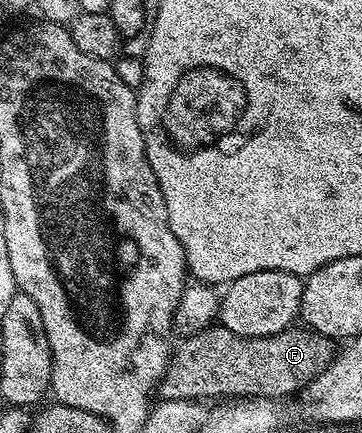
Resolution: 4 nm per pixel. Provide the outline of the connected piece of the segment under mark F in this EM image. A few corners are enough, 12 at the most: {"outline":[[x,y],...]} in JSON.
{"outline":[[289,329],[187,335],[157,390],[191,401],[297,396],[335,340]]}

